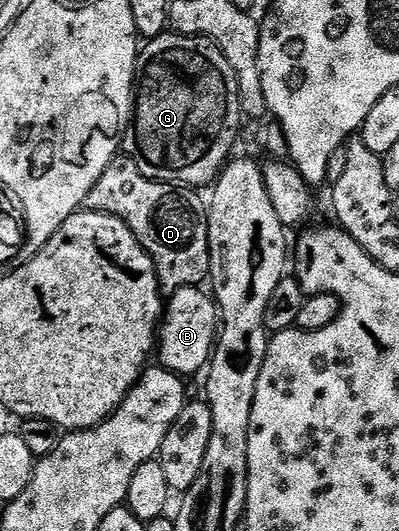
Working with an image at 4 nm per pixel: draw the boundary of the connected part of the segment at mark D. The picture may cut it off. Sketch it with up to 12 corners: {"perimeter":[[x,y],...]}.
{"perimeter":[[120,154],[86,211],[121,218],[160,289],[211,274],[208,205]]}

